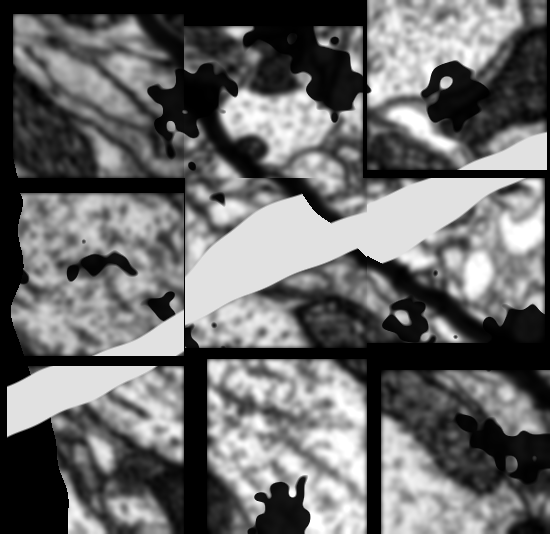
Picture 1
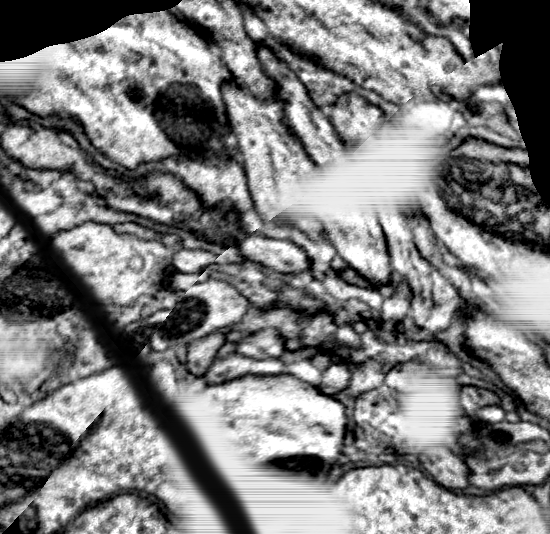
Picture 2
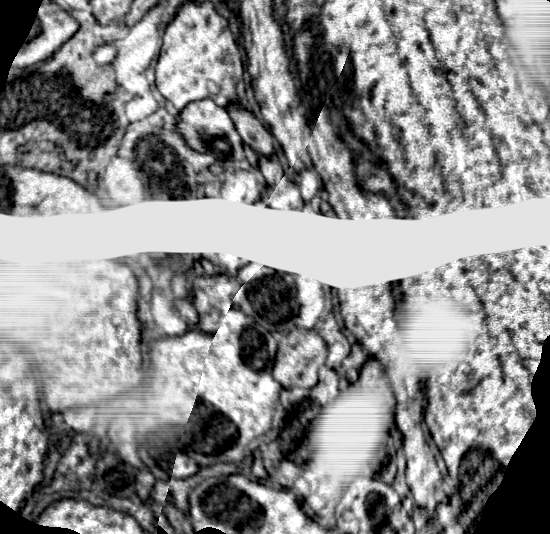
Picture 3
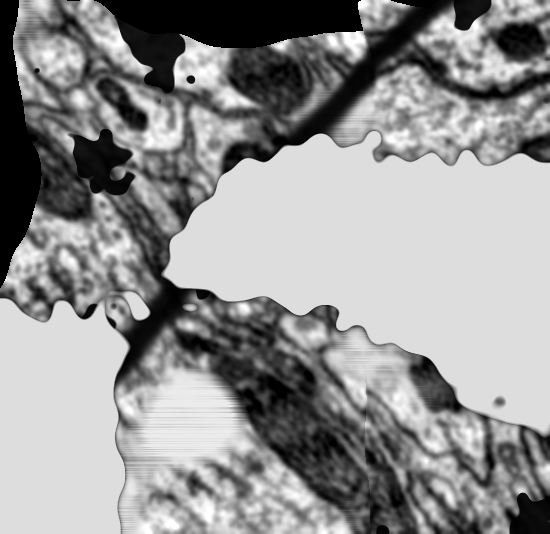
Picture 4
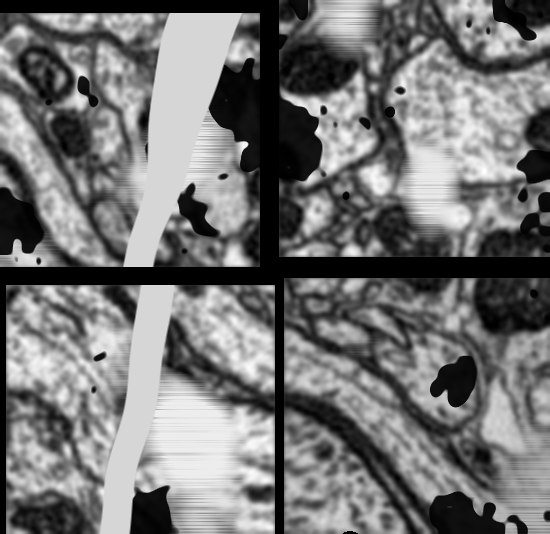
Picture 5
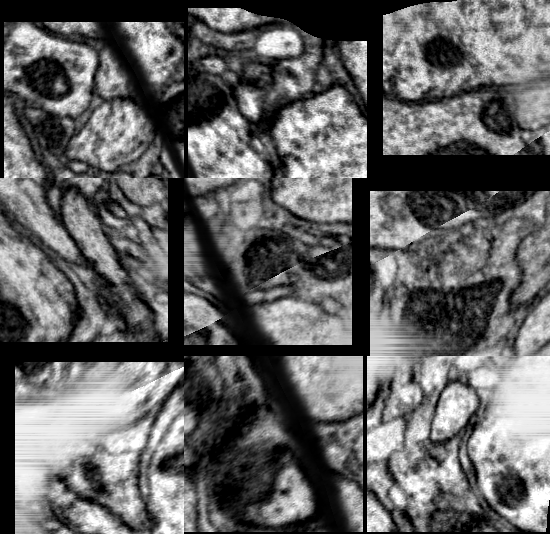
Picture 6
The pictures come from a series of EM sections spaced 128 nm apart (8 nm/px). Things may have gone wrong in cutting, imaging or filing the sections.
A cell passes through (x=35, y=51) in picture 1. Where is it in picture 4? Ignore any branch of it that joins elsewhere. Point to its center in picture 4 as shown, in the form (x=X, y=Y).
(x=168, y=222)

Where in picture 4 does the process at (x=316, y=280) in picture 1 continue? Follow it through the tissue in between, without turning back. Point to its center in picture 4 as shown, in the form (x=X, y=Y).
(x=201, y=332)

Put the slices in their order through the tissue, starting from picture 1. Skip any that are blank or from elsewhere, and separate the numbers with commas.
1, 4, 3, 5, 6, 2

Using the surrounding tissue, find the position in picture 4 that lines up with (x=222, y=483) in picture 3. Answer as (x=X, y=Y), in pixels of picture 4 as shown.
(x=295, y=102)

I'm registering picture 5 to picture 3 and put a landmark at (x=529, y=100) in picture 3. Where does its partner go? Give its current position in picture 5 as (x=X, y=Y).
(x=86, y=461)

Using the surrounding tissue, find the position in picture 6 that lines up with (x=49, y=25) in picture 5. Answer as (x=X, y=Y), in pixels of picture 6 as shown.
(x=61, y=37)

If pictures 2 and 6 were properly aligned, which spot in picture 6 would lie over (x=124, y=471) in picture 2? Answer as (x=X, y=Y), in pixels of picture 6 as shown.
(x=399, y=115)

